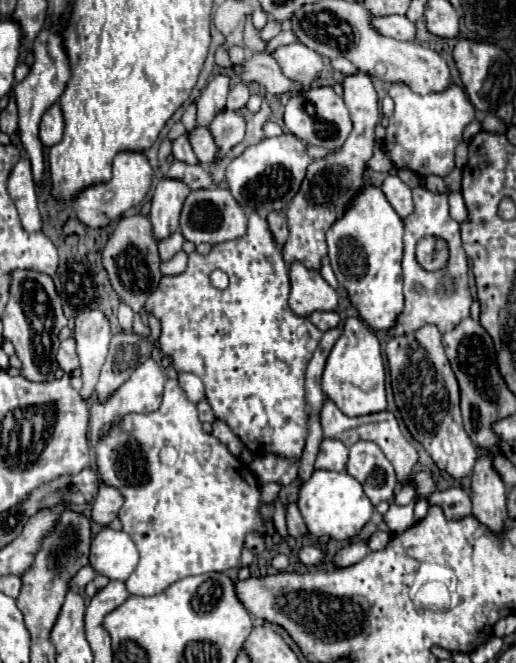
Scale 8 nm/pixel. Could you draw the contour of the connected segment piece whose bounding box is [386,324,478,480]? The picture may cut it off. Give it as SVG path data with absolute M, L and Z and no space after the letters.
M426 324L416 332L396 336L386 344L386 358L392 378L394 400L412 438L424 446L436 466L458 480L472 472L476 450L462 426L460 390L450 362L444 354L442 334L436 326Z

